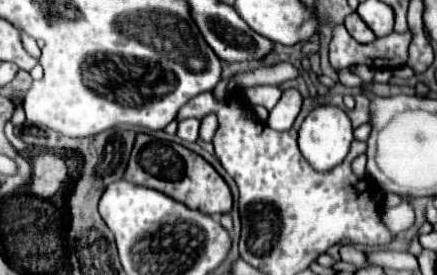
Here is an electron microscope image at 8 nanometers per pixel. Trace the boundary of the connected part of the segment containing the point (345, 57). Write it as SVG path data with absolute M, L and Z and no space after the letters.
M344 26L332 32L329 44L329 61L335 70L348 68L350 64L366 64L370 68L398 68L408 60L408 44L412 40L410 32L376 38L370 44L356 42Z

